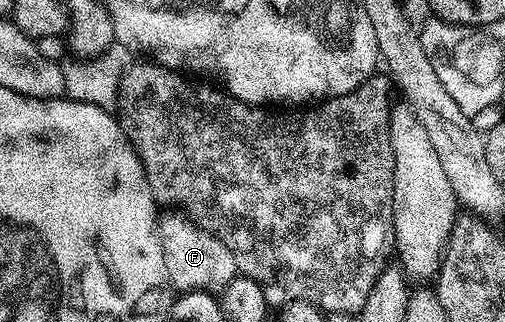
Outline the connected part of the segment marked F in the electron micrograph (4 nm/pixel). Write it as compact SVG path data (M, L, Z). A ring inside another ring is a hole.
M183 215L167 217L158 222L159 242L165 255L165 271L171 280L172 290L180 294L208 292L218 294L237 275L235 256L221 239Z

